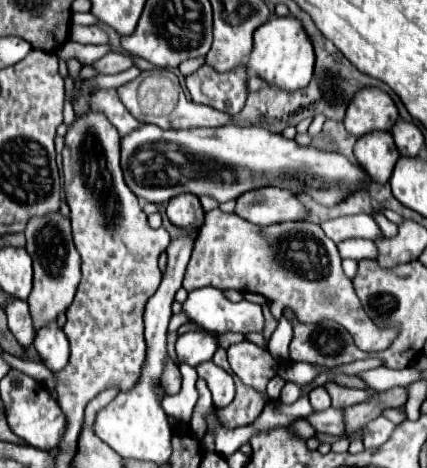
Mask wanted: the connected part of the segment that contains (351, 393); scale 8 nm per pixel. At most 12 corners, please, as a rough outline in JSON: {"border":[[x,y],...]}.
{"border":[[325,383],[335,409],[367,401],[373,389],[349,389]]}

